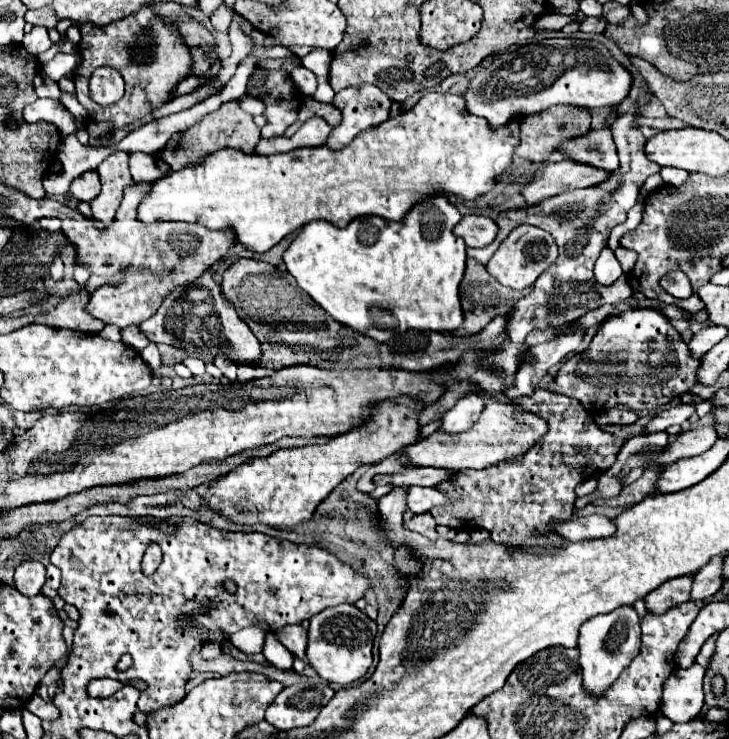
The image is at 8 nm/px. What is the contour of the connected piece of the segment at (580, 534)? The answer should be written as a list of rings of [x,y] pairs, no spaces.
[[[584,516],[578,520],[568,520],[556,526],[560,536],[564,536],[570,542],[580,542],[580,540],[596,540],[596,538],[606,538],[616,534],[616,524],[612,518],[606,516]]]

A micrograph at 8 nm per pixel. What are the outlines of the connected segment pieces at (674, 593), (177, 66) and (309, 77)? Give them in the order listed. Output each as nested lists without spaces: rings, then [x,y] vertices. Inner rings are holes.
[[[694,574],[690,576],[678,576],[674,580],[668,580],[666,584],[658,586],[654,592],[646,596],[646,608],[650,612],[666,612],[674,604],[682,604],[690,600]]]
[[[150,6],[142,8],[134,16],[126,16],[114,24],[106,24],[106,28],[94,28],[92,24],[86,24],[80,28],[80,32],[80,66],[74,74],[78,102],[88,110],[88,118],[108,120],[116,128],[128,126],[154,108],[166,104],[168,94],[176,88],[180,80],[186,78],[186,68],[190,68],[190,52],[186,52],[186,46],[178,44],[178,36],[174,36],[174,32],[170,32],[170,28],[166,28],[166,24],[162,24],[162,20],[158,20],[158,16],[150,12]],[[100,66],[110,66],[124,74],[126,94],[120,102],[112,106],[100,106],[88,94],[88,80],[92,72]]]
[[[303,66],[296,67],[290,75],[295,86],[303,95],[309,96],[316,91],[317,78],[307,68]]]

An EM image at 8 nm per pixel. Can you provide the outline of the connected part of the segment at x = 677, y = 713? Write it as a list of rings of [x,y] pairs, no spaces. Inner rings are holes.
[[[696,662],[690,668],[676,668],[664,684],[662,714],[672,722],[690,722],[696,718],[704,704],[702,678],[704,668]]]

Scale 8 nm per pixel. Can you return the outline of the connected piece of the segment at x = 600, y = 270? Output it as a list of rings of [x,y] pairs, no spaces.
[[[604,248],[602,250],[600,258],[596,260],[594,274],[596,274],[598,284],[604,284],[604,286],[614,284],[624,274],[622,268],[620,268],[620,262],[616,260],[616,256],[614,256],[614,252],[610,248]]]

